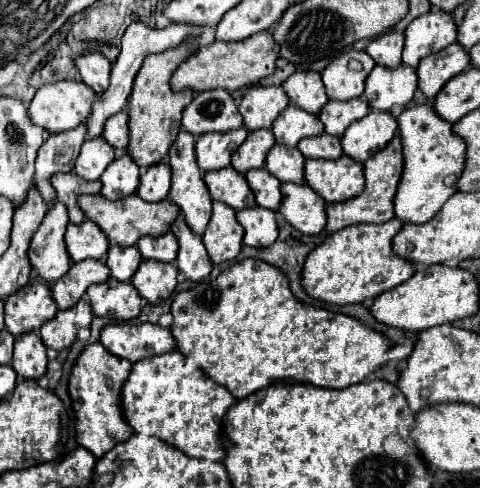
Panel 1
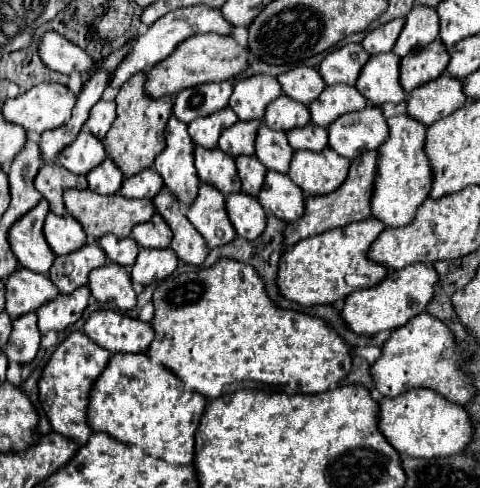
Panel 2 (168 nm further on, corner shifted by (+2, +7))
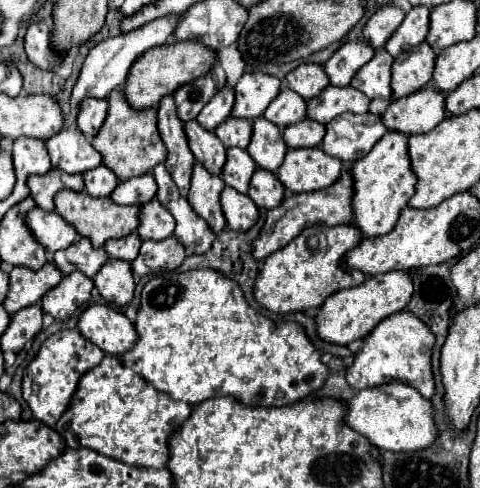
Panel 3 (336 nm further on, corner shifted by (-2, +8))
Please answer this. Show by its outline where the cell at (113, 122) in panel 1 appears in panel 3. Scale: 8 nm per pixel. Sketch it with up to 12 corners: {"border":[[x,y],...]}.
{"border":[[107,100],[81,102],[77,126],[93,140],[107,118]]}

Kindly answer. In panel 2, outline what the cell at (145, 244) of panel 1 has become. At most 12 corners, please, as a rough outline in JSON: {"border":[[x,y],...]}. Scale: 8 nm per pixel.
{"border":[[155,213],[133,229],[139,247],[165,249],[171,229]]}

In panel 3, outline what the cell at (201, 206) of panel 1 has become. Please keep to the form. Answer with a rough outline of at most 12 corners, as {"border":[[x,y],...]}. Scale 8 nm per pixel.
{"border":[[173,96],[159,104],[159,134],[167,172],[189,194],[195,156]]}

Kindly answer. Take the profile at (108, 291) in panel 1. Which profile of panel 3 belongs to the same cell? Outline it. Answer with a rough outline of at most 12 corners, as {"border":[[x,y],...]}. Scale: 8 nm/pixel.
{"border":[[113,258],[93,282],[105,302],[123,308],[133,300],[129,262]]}

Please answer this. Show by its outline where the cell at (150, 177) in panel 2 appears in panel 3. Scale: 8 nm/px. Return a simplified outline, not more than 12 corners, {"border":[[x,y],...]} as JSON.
{"border":[[153,174],[119,182],[111,200],[145,204],[157,194]]}

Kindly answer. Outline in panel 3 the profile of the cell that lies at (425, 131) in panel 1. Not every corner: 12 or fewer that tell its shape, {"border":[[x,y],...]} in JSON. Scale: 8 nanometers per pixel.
{"border":[[409,134],[353,162],[353,224],[391,232],[417,184]]}

